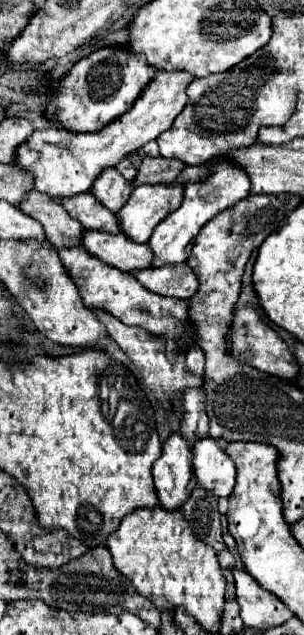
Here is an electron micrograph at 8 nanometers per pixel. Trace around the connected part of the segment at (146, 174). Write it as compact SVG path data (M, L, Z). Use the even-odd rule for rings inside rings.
M163 156L143 158L143 164L131 184L139 186L145 182L173 182L183 168L185 164L181 164L179 160L167 160Z

